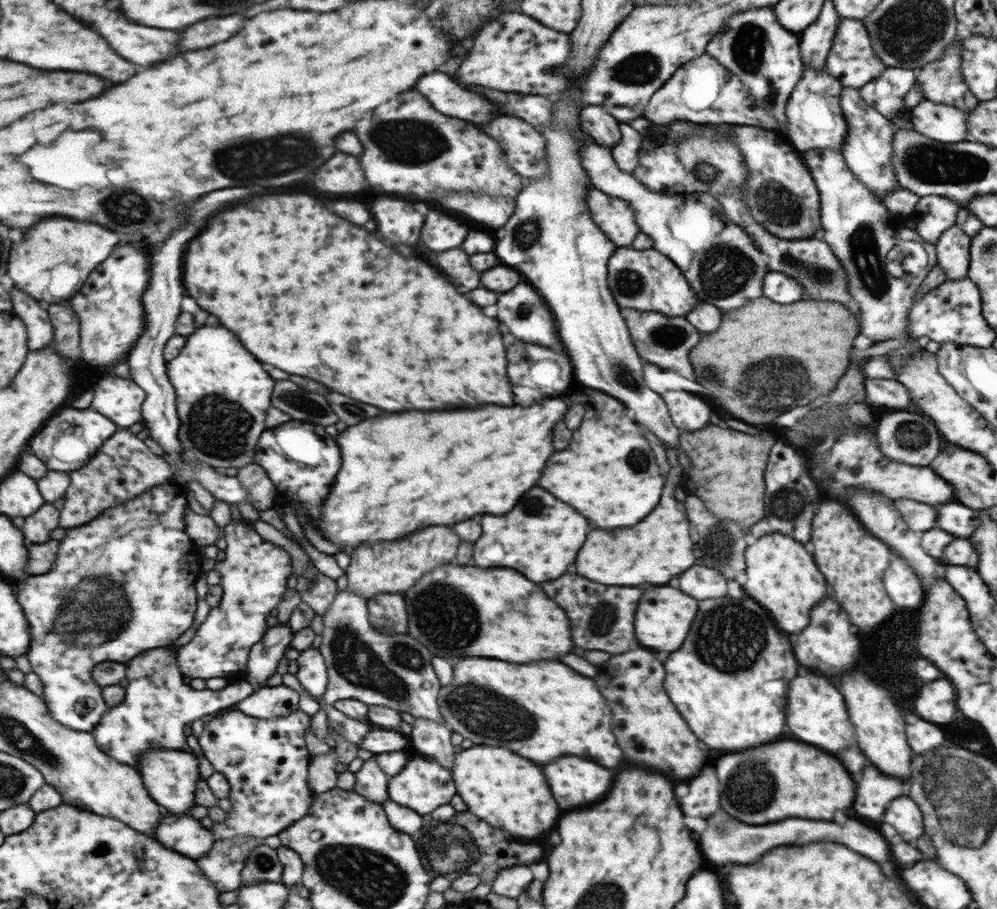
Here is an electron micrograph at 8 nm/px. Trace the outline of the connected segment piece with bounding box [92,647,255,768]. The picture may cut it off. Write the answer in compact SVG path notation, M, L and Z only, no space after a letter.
M165 647L163 650L139 654L135 662L129 662L127 676L131 682L127 686L127 700L123 700L117 708L109 708L102 722L92 732L99 746L119 762L127 762L129 766L139 768L139 762L147 750L188 751L185 728L189 724L207 714L221 712L231 706L235 708L255 692L255 686L247 682L227 686L222 690L193 690L191 686L183 684L177 658L177 649Z

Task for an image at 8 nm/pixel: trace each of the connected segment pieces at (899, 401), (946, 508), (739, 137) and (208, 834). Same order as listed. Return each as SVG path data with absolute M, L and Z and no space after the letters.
M870 377L863 380L864 400L871 406L886 409L909 409L911 405L910 393L895 379Z
M947 502L943 503L939 508L939 530L953 534L957 538L967 538L971 532L975 532L975 520L977 520L977 512L971 510L971 507L965 508L964 503Z
M734 125L733 140L735 146L742 151L746 159L748 178L746 179L746 194L744 202L751 206L751 214L755 214L755 221L767 226L771 235L787 241L799 239L812 239L817 230L822 229L821 225L821 200L818 198L818 190L815 187L813 176L802 162L801 152L794 148L790 139L778 133L776 130L769 131L763 127Z
M171 812L155 836L166 847L195 860L207 856L217 841L212 829L204 827L199 819L187 814L179 818Z

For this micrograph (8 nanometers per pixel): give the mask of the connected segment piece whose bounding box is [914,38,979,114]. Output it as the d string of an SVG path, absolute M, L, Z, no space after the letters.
M954 39L937 61L915 69L915 85L921 87L923 100L961 109L969 114L979 104L963 80L961 40Z

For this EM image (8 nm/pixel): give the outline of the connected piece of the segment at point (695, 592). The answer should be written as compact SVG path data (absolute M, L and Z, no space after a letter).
M691 566L687 574L679 574L677 586L683 590L683 594L691 594L691 598L707 600L707 598L719 598L725 594L726 578L722 572L705 566Z

